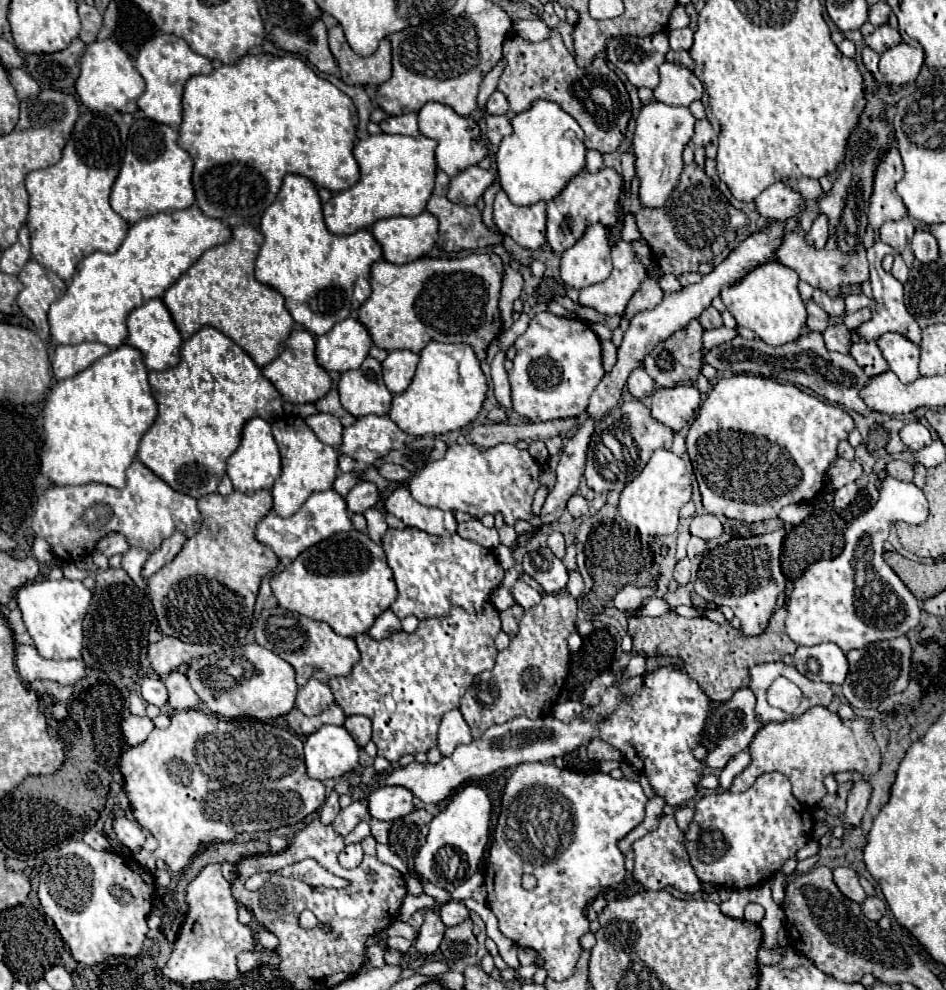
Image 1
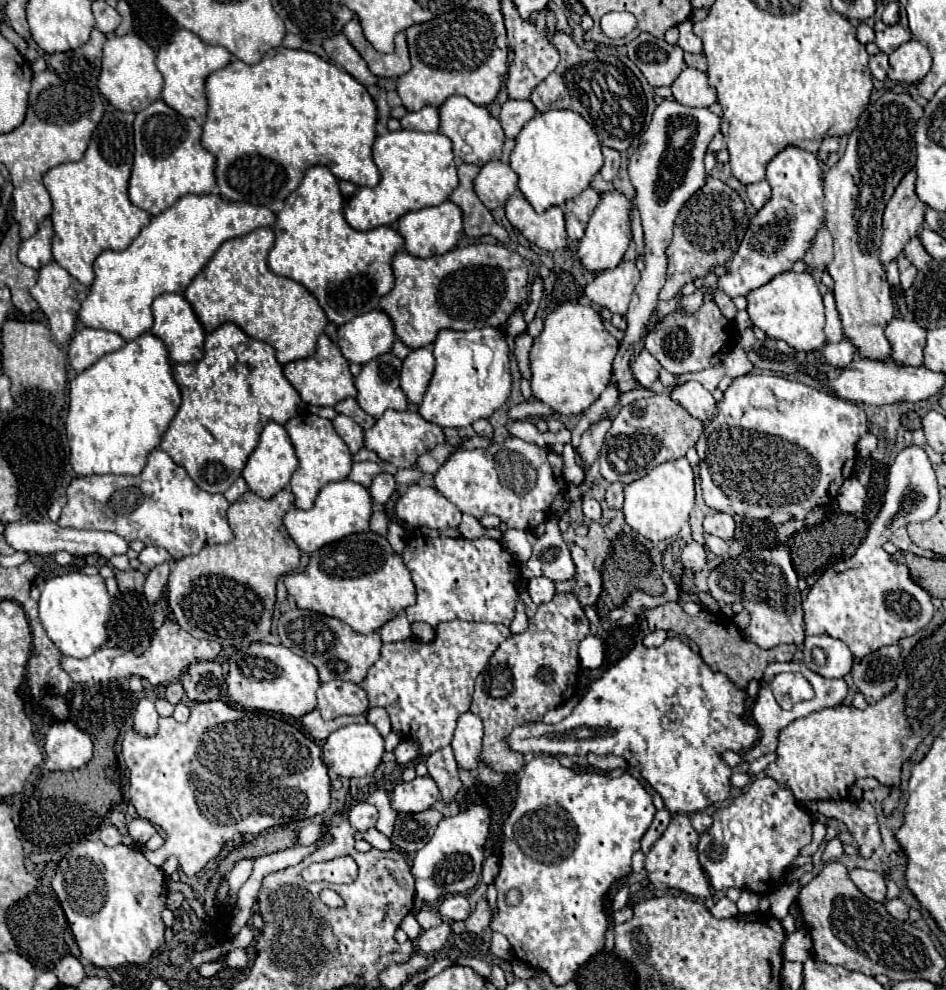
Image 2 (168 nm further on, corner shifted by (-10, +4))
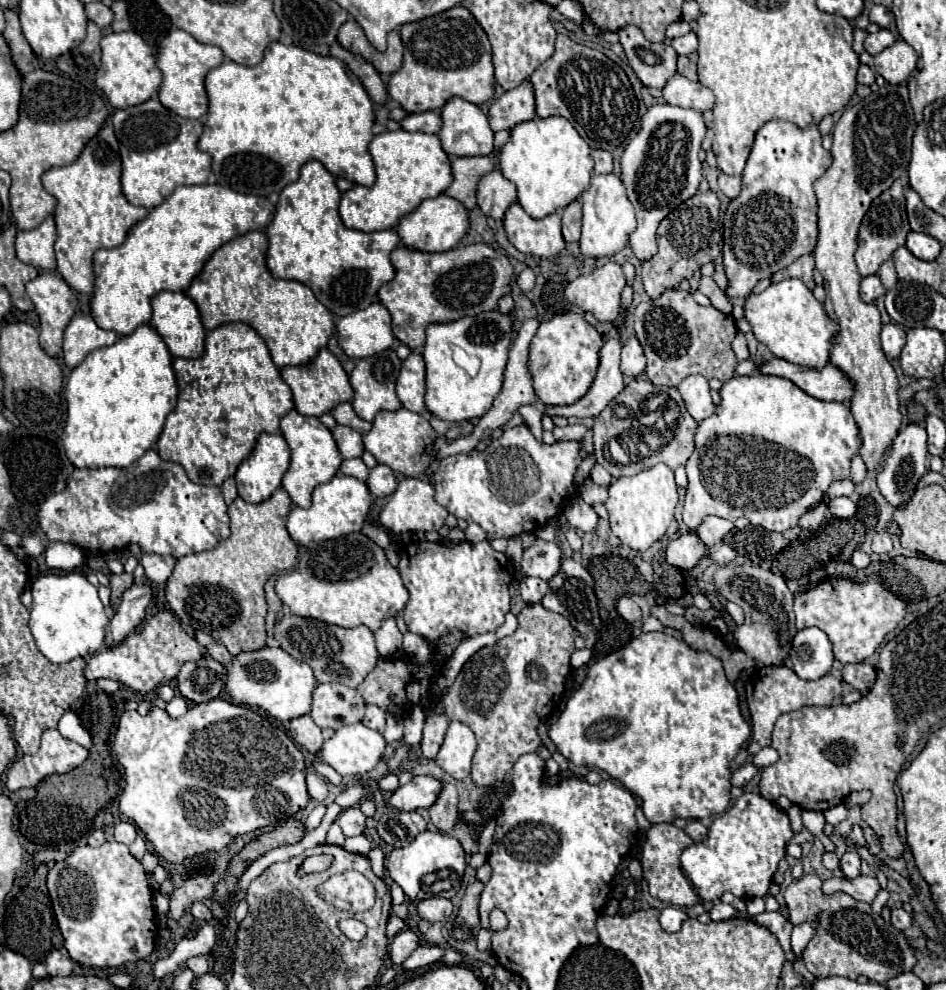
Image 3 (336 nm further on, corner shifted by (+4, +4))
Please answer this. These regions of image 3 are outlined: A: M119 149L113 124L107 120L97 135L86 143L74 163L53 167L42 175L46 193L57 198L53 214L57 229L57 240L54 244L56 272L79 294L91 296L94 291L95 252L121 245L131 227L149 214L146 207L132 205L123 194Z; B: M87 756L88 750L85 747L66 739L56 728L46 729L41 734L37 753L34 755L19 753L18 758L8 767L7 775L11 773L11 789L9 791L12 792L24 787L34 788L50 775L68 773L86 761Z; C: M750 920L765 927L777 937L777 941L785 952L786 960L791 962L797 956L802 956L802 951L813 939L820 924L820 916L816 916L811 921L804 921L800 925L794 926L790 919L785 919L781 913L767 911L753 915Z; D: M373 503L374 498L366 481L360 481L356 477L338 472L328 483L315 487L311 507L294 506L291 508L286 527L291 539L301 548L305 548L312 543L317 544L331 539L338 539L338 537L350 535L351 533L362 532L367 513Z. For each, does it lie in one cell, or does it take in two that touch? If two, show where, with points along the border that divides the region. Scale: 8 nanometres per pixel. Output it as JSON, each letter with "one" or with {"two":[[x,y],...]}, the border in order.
{"A":"one","B":"one","C":{"two":[[794,926],[791,930],[789,941],[791,950],[796,956]]},"D":"one"}

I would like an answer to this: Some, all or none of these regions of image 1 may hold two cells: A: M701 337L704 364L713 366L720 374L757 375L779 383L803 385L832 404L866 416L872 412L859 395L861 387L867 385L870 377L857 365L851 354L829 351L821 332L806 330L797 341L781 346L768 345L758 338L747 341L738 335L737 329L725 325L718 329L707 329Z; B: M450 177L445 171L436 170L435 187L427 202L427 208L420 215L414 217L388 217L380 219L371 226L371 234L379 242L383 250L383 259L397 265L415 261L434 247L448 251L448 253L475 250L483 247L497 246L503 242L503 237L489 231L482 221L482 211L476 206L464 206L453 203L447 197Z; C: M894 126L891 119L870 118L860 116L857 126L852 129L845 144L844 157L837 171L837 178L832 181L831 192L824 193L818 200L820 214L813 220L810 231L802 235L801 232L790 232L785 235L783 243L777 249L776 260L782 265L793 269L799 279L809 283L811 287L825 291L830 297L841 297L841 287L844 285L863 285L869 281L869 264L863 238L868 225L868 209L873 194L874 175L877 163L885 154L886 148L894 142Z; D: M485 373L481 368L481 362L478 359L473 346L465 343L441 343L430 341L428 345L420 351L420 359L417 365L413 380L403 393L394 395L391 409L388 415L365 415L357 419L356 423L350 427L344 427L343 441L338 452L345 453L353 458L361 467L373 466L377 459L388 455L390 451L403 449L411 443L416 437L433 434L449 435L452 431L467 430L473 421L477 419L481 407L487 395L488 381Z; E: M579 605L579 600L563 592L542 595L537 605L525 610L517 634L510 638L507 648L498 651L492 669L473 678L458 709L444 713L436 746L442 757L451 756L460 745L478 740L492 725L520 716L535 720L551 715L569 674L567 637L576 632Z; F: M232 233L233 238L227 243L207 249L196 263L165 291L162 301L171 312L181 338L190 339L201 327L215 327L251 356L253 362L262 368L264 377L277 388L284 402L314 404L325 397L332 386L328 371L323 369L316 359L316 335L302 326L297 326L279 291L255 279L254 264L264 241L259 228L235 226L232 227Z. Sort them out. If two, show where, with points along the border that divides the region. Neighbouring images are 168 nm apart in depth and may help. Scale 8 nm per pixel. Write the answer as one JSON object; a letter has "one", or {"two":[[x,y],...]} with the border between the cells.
{"A":{"two":[[737,336],[720,344],[704,351]]},"B":{"two":[[426,210],[437,219],[436,245]]},"C":{"two":[[820,213],[825,215],[827,222],[828,234],[824,245],[817,249],[803,235]]},"D":{"two":[[388,415],[402,430],[416,436]]},"E":{"two":[[457,710],[469,727],[472,739]]},"F":{"two":[[297,326],[285,339],[284,347],[276,357],[261,367]]}}

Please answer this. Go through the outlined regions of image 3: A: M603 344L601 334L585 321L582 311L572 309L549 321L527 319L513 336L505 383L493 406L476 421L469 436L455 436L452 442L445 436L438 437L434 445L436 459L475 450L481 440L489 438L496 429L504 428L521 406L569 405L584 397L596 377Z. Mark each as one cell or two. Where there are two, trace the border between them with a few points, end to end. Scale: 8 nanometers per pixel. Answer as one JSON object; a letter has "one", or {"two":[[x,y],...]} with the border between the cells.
{"A":{"two":[[540,322],[530,341],[527,361],[532,376],[532,387],[540,402]]}}

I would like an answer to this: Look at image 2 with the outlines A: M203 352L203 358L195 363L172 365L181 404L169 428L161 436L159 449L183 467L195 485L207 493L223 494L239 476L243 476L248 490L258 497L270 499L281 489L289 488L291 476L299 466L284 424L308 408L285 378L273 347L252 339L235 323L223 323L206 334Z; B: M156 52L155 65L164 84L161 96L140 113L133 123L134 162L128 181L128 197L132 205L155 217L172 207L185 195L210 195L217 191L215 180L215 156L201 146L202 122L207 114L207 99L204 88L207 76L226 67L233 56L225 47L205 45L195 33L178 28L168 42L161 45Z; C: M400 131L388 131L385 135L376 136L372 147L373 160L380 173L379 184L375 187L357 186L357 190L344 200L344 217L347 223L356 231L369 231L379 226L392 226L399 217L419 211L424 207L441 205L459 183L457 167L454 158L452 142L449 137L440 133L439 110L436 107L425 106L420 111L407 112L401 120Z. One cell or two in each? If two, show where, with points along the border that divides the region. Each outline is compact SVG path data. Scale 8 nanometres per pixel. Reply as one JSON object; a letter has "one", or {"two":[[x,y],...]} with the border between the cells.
{"A":{"two":[[283,425],[274,420],[269,420],[262,427],[254,449],[244,462],[242,475]]},"B":{"two":[[159,98],[180,114],[193,118],[201,124]]},"C":{"two":[[403,129],[421,131],[439,132]]}}

